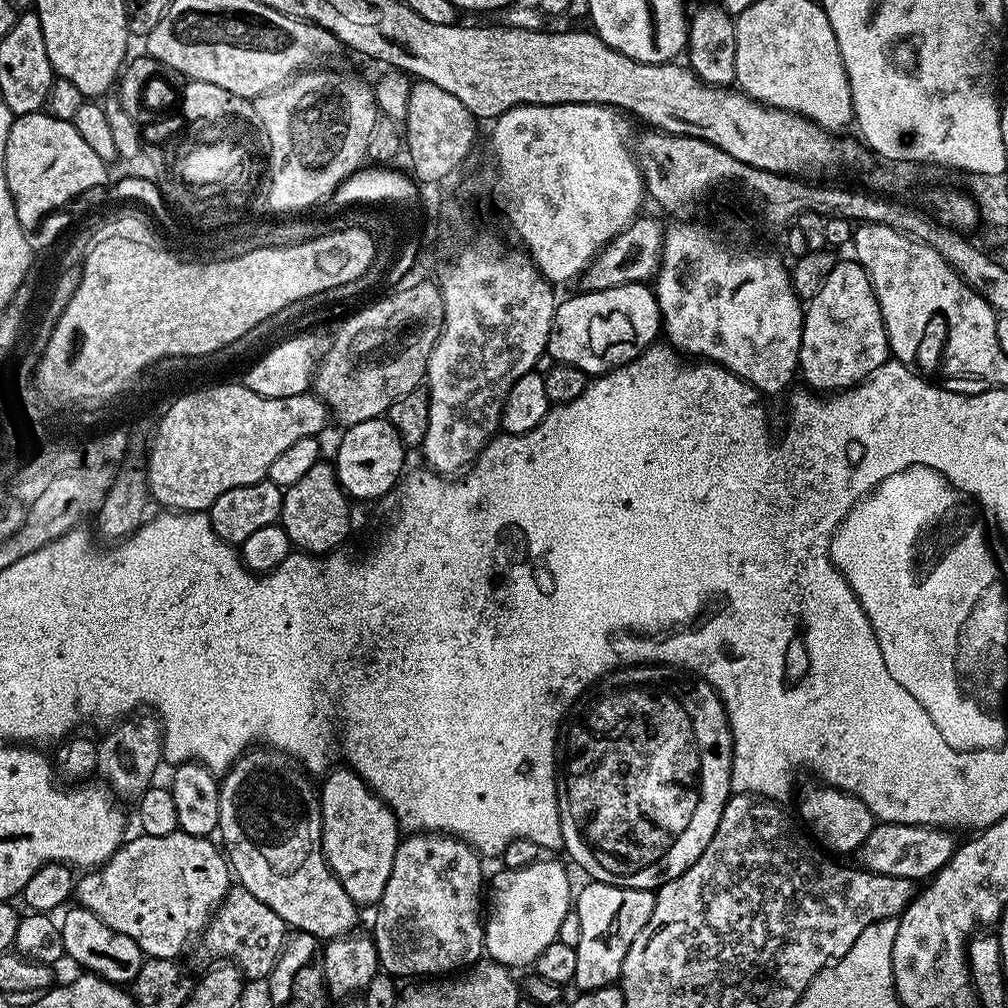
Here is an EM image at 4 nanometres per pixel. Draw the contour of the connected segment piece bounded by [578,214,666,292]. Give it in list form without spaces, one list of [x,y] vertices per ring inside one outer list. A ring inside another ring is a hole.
[[[641,214],[631,226],[622,230],[608,245],[593,258],[578,284],[583,291],[597,292],[614,286],[648,284],[660,271],[660,259],[664,253],[665,225],[660,225],[652,216]]]

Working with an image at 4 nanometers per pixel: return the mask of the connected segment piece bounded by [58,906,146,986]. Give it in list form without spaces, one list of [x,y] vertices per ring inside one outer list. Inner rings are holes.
[[[72,906],[72,909],[70,909],[64,917],[59,917],[58,923],[60,925],[60,933],[62,934],[62,946],[64,947],[64,954],[69,961],[72,959],[74,963],[81,964],[81,966],[84,967],[81,969],[83,969],[85,973],[94,976],[101,976],[102,979],[109,980],[111,984],[115,984],[117,986],[131,985],[132,979],[134,979],[135,976],[138,974],[138,970],[141,968],[141,966],[143,966],[144,961],[146,959],[144,951],[140,949],[140,947],[138,946],[138,942],[134,942],[134,938],[126,938],[126,934],[118,934],[114,930],[110,930],[110,926],[106,926],[106,922],[102,922],[102,918],[98,918],[90,910],[86,910],[85,908],[79,906]]]

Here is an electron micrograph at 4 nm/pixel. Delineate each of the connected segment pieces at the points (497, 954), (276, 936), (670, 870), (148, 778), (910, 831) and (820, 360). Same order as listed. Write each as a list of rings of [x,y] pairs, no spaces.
[[[541,858],[525,868],[504,868],[496,877],[491,877],[486,894],[486,911],[484,926],[484,949],[488,958],[512,968],[528,967],[535,963],[546,946],[556,940],[562,919],[572,910],[574,887],[568,881],[568,872],[556,860]]]
[[[239,886],[229,887],[227,896],[220,902],[219,908],[212,913],[212,919],[202,933],[204,948],[210,955],[224,962],[237,965],[249,981],[268,979],[284,949],[286,925],[266,902],[258,902],[250,890]]]
[[[625,666],[608,673],[603,680],[599,681],[598,686],[593,687],[579,702],[572,705],[558,737],[558,775],[556,778],[556,797],[560,807],[560,821],[562,822],[562,838],[564,839],[563,851],[572,855],[572,860],[597,884],[613,884],[623,888],[647,888],[655,890],[661,888],[666,882],[681,876],[686,869],[693,864],[706,850],[710,838],[714,838],[714,830],[718,830],[718,822],[722,818],[722,810],[726,806],[728,797],[732,792],[732,731],[728,725],[728,715],[724,709],[724,704],[720,701],[720,696],[710,685],[701,680],[695,674],[682,674],[681,669],[670,668],[667,666]]]
[[[132,714],[111,725],[105,732],[108,733],[99,737],[96,745],[96,772],[99,779],[106,782],[113,797],[121,801],[139,801],[141,794],[153,787],[152,775],[156,767],[162,764],[162,729],[159,719],[152,714]]]
[[[877,823],[866,838],[866,842],[858,849],[859,863],[869,872],[877,872],[883,876],[906,878],[913,882],[924,882],[936,875],[946,866],[946,862],[956,851],[957,841],[952,841],[953,833],[942,828],[923,828],[917,824],[886,824]]]
[[[855,259],[833,263],[822,290],[807,301],[802,326],[799,375],[809,389],[835,394],[868,379],[890,359],[882,310],[866,270]]]

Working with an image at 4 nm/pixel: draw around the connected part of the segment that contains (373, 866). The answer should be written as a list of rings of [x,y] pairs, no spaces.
[[[347,766],[333,767],[323,777],[324,785],[318,788],[320,798],[320,845],[324,851],[330,870],[342,882],[342,890],[350,894],[352,901],[358,906],[375,906],[382,898],[382,890],[386,890],[386,882],[390,878],[390,870],[394,866],[396,847],[402,839],[402,829],[396,823],[396,815],[384,805],[383,800],[365,784],[361,776],[356,775]]]

